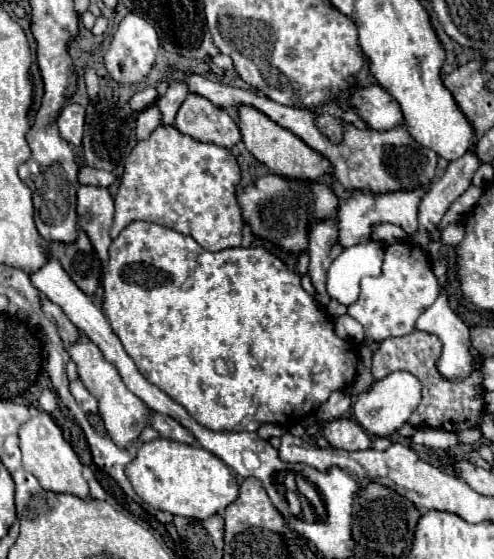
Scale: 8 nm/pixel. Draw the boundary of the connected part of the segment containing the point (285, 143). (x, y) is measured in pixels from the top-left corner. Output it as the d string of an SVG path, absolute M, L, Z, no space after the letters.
M240 106L240 132L242 142L246 144L248 152L264 164L272 174L284 174L284 178L308 178L308 182L332 182L332 166L328 166L328 158L320 158L316 150L304 146L298 136L288 132L286 128L272 122L268 116L258 112L250 106Z

